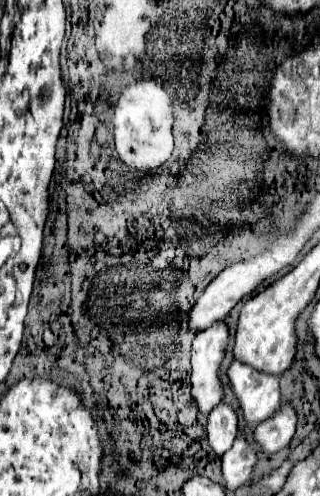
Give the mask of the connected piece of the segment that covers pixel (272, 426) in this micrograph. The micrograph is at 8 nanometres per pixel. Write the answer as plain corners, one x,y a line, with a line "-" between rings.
280,403
280,411
268,417
254,429
254,439
266,453
276,453
288,447
296,431
296,411
290,403

